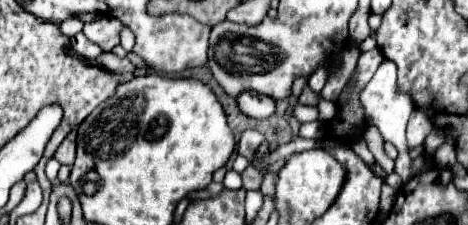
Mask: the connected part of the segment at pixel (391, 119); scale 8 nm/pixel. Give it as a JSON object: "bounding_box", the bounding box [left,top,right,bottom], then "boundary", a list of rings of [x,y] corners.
{"bounding_box":[360,60,414,182],"boundary":[[[384,60],[380,64],[380,68],[374,74],[374,78],[360,92],[360,100],[362,100],[364,112],[366,112],[366,122],[374,124],[380,130],[382,138],[396,146],[398,158],[394,160],[394,172],[402,178],[402,182],[406,182],[408,178],[412,178],[412,170],[410,170],[412,160],[410,160],[408,148],[406,148],[406,122],[408,122],[408,116],[414,110],[414,102],[410,100],[410,96],[398,94],[398,88],[396,88],[396,64],[394,62]]]}

